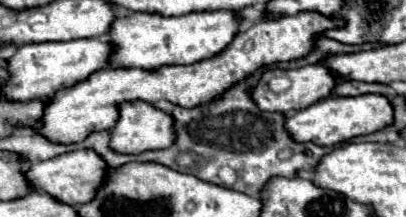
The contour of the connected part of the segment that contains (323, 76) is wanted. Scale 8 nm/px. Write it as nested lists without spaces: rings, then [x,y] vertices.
[[[303,66],[293,70],[281,70],[277,74],[283,74],[291,80],[291,86],[285,92],[263,92],[263,82],[267,82],[269,76],[275,76],[273,72],[263,74],[259,84],[253,88],[251,96],[253,102],[265,110],[265,112],[281,112],[285,116],[293,114],[295,110],[303,110],[311,104],[315,104],[321,98],[327,98],[331,94],[331,88],[337,84],[333,74],[323,66]]]

